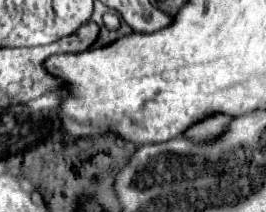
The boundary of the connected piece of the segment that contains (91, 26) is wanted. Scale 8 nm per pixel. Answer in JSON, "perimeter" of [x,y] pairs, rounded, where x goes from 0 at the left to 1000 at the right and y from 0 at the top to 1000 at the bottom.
{"perimeter":[[[323,108],[301,146],[293,146],[293,193],[308,193],[308,241],[323,241],[368,175],[368,118],[361,108]]]}

